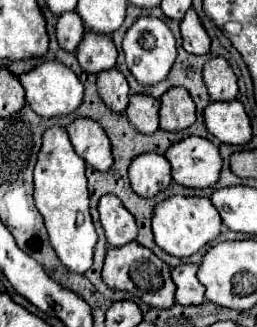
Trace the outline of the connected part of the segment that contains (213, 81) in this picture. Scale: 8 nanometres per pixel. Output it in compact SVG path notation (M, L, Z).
M212 57L206 61L204 83L212 101L232 101L238 95L236 75L224 57Z

